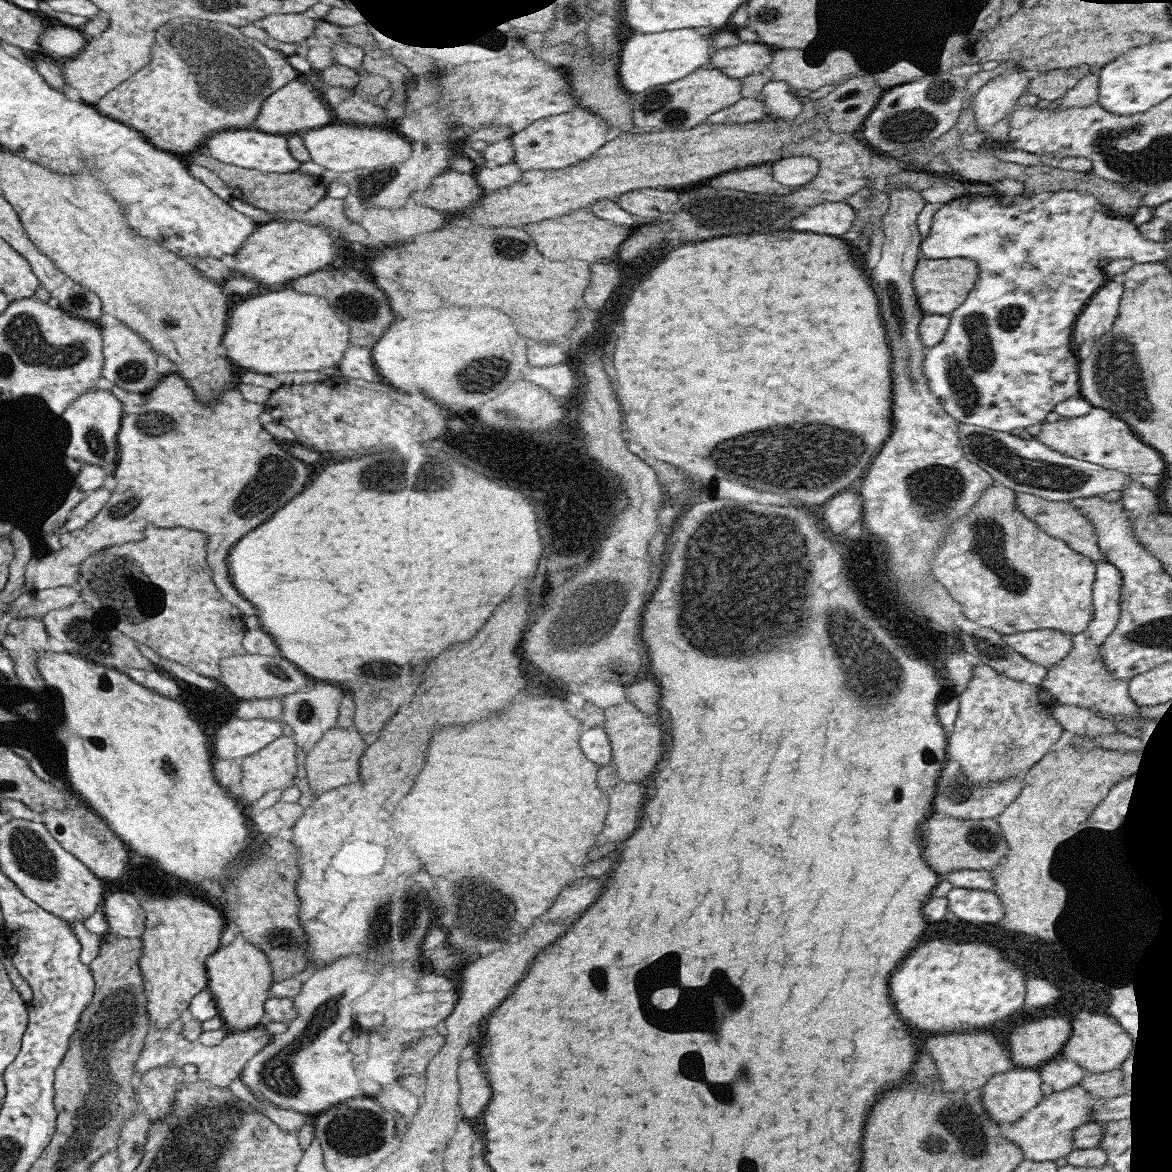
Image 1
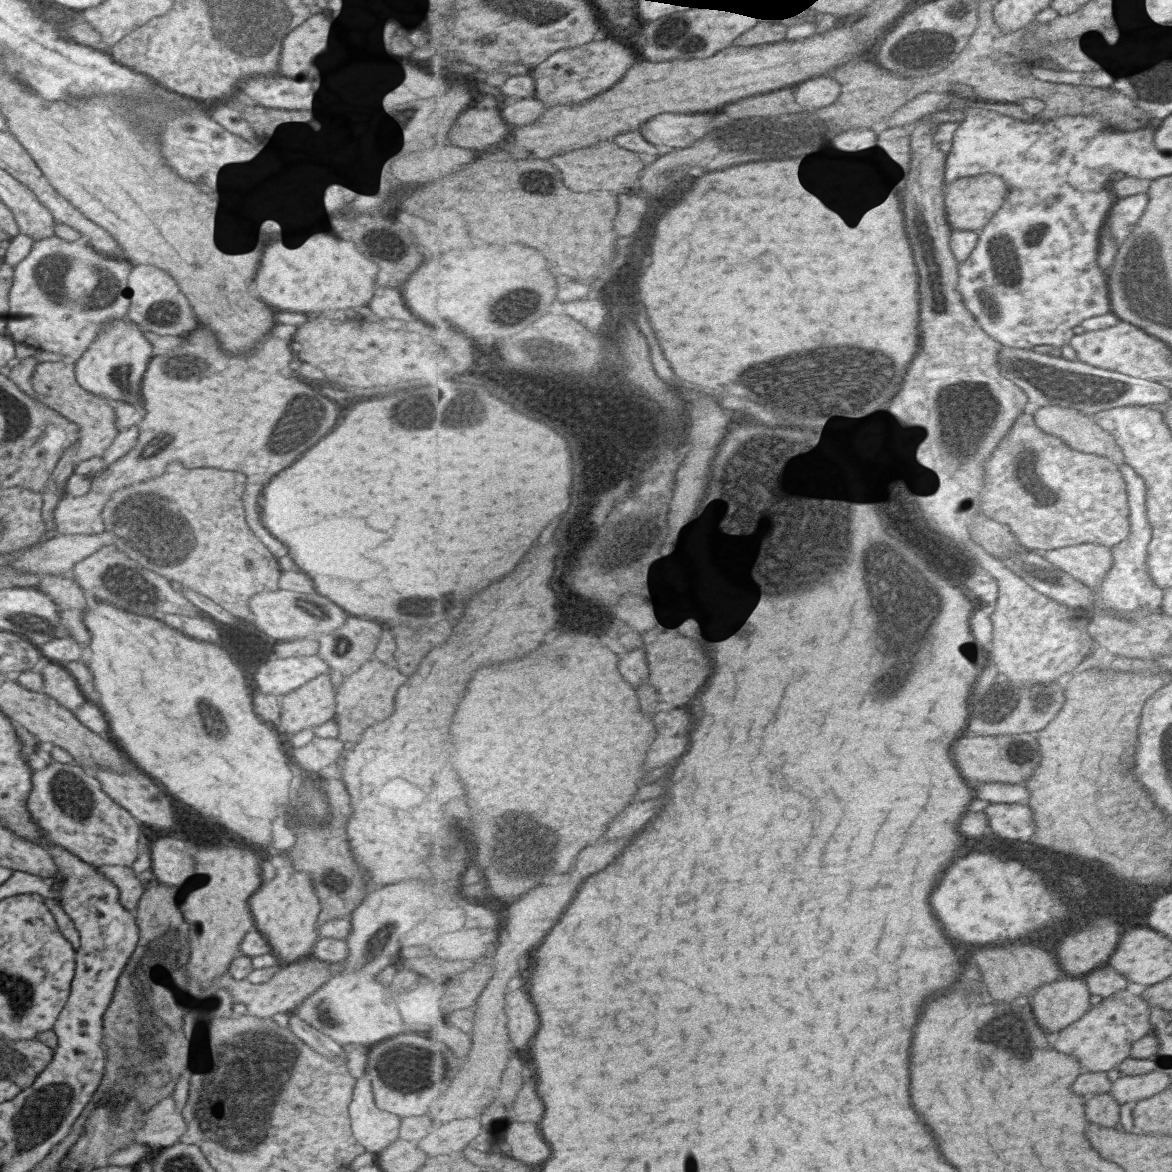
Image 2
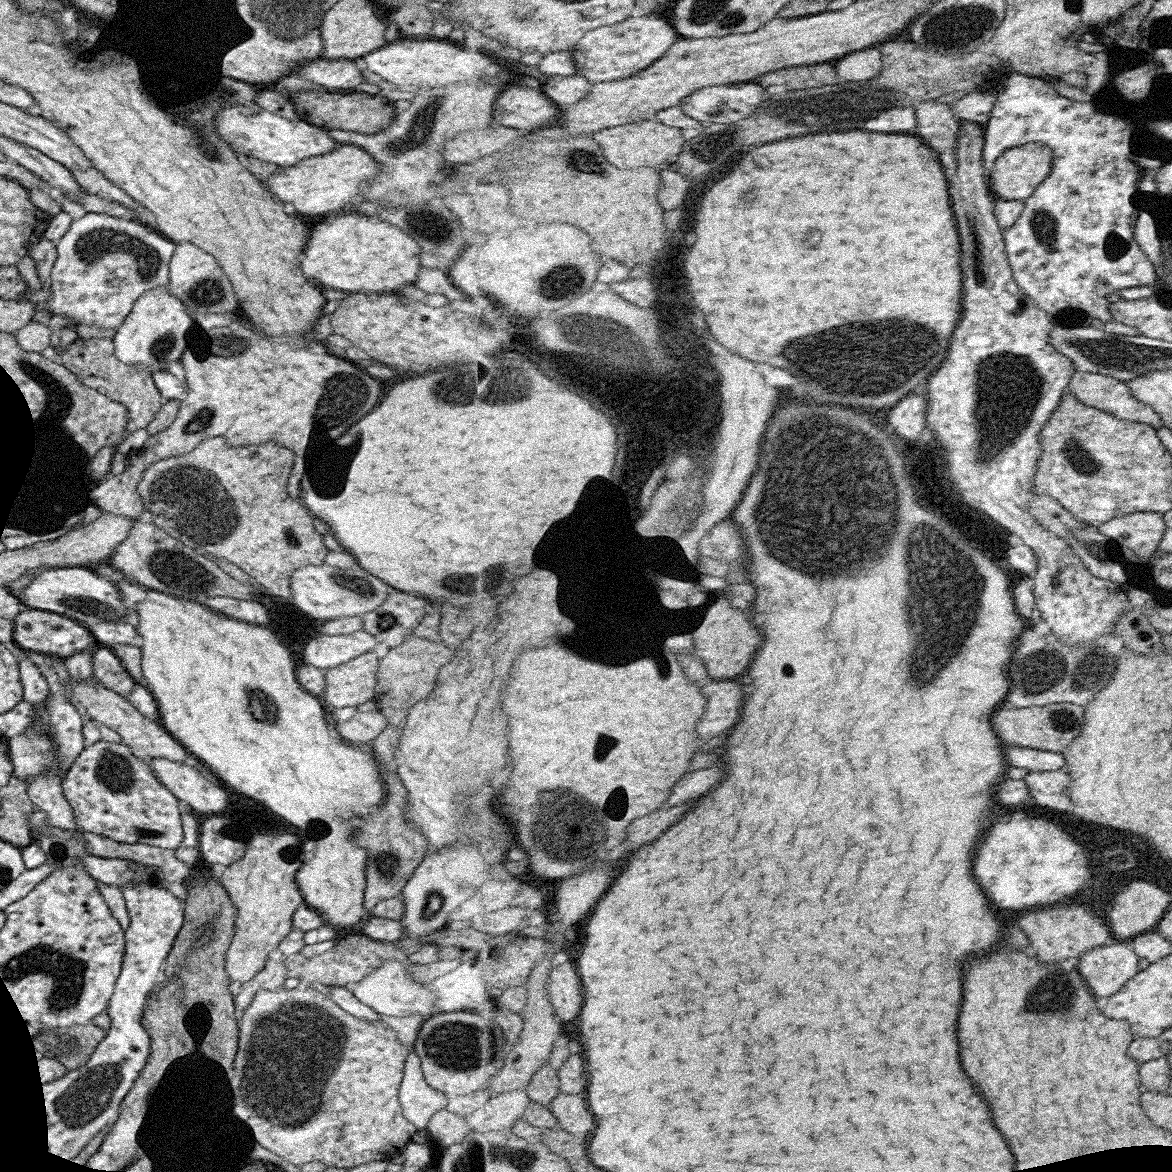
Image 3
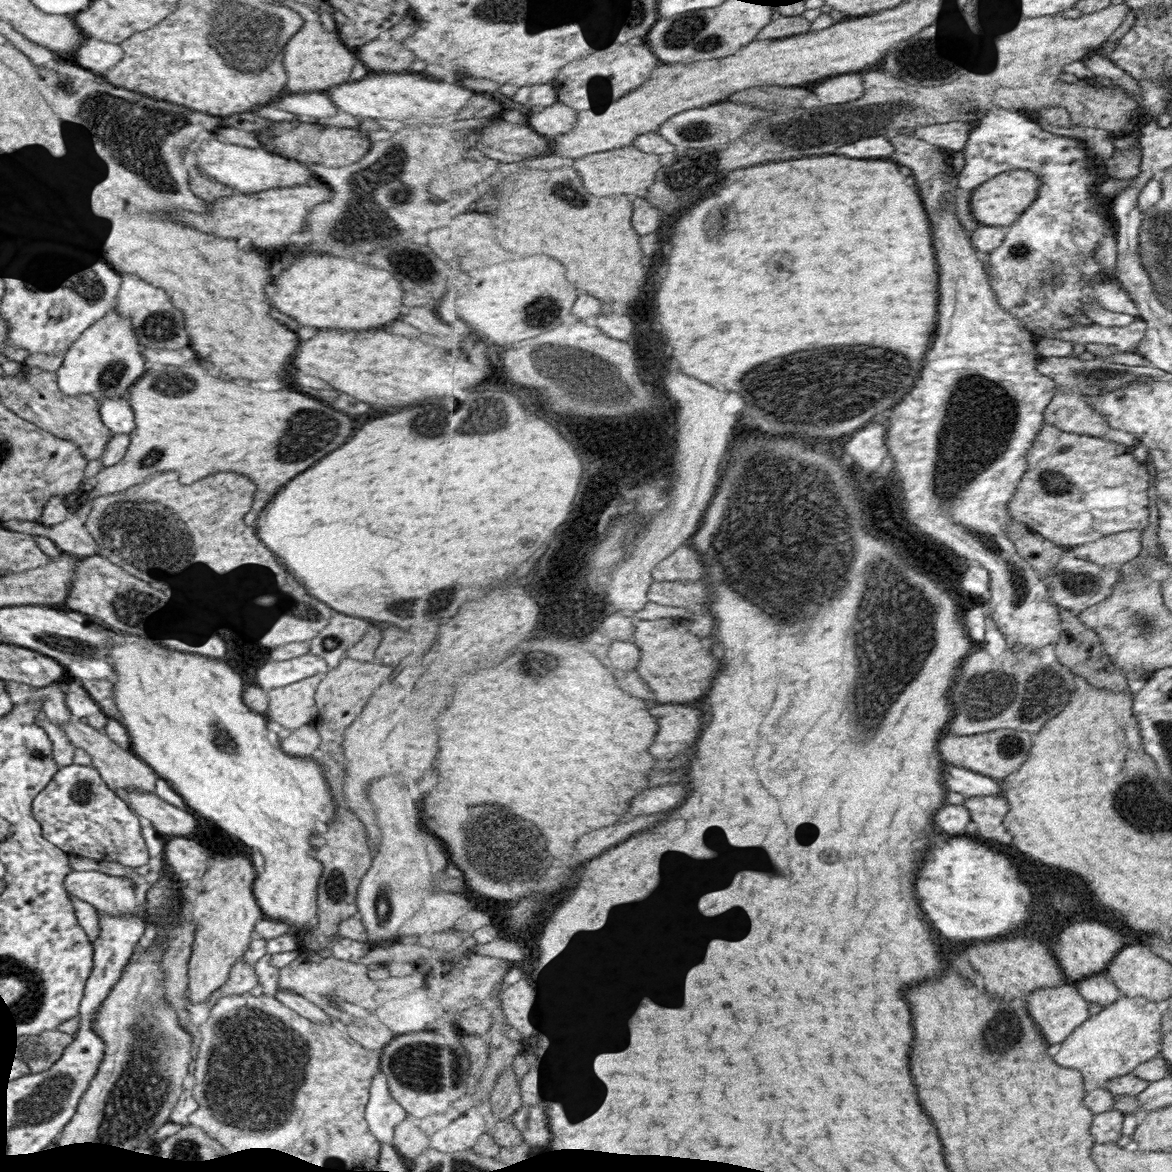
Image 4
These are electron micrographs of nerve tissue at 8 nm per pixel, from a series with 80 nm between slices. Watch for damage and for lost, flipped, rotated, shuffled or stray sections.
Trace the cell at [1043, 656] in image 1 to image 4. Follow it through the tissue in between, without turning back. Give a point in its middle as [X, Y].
[1116, 550]

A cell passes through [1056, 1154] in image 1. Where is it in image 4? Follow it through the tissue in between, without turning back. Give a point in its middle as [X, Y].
[1118, 1041]

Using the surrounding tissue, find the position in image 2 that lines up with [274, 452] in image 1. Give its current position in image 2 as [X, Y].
[301, 391]

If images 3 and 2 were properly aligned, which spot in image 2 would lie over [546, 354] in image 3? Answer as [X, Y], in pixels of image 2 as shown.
[506, 378]

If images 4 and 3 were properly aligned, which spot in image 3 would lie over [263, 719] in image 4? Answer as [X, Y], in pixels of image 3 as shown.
[317, 696]

